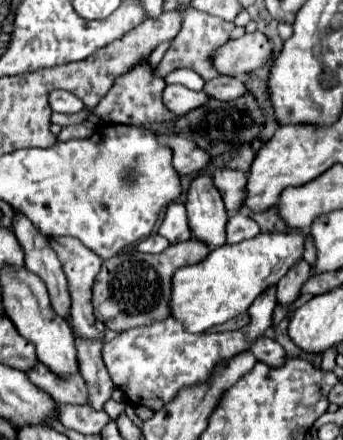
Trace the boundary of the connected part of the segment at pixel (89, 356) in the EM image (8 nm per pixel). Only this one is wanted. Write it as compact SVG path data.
M77 341L77 359L79 359L79 373L87 383L89 391L89 401L91 407L101 411L105 403L111 399L111 393L115 389L107 367L101 359L101 347L103 343L93 343L93 341Z

